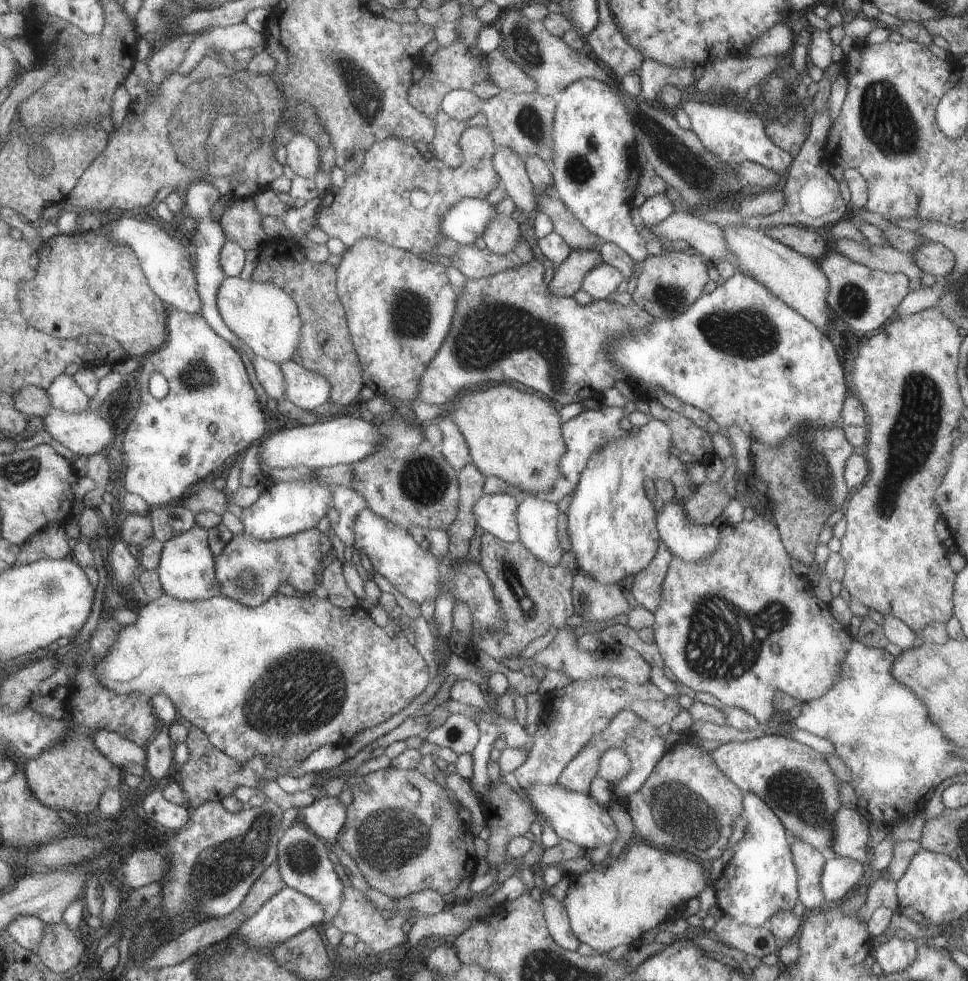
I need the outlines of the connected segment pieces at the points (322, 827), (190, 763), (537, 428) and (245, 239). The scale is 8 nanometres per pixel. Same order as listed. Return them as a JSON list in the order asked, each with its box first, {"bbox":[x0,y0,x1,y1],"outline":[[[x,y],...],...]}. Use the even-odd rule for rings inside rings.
[{"bbox":[297,796,346,846],"outline":[[[336,796],[316,798],[310,806],[299,808],[297,819],[304,822],[318,838],[334,846],[346,822],[346,808]]]},{"bbox":[180,727,268,809],"outline":[[[192,727],[189,730],[185,744],[190,752],[188,761],[180,766],[180,776],[182,782],[180,786],[184,788],[188,799],[188,808],[194,809],[202,806],[206,800],[221,802],[225,796],[234,794],[236,788],[251,787],[256,788],[260,778],[268,769],[268,760],[262,756],[253,756],[247,762],[238,762],[212,745],[206,734],[198,728]]]},{"bbox":[449,383,567,497],"outline":[[[504,383],[470,390],[460,395],[454,404],[456,410],[449,416],[464,436],[471,462],[484,477],[500,478],[512,486],[518,486],[527,495],[536,497],[554,490],[556,478],[561,477],[560,460],[567,449],[560,434],[562,420],[548,400],[538,398],[538,394],[524,394],[512,388],[512,384]]]},{"bbox":[220,197,267,251],"outline":[[[252,197],[235,198],[232,206],[223,211],[220,224],[227,241],[238,244],[244,251],[260,251],[267,240],[262,218]]]}]

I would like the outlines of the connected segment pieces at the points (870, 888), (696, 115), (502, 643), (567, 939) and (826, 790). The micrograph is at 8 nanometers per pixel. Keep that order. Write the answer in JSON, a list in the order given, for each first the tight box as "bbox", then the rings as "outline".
[{"bbox":[859,875,898,923],"outline":[[[877,875],[869,882],[866,891],[865,906],[861,912],[859,912],[862,922],[868,923],[870,920],[870,914],[880,908],[880,906],[886,906],[893,912],[898,909],[898,894],[896,891],[897,882],[890,880],[885,875]]]},{"bbox":[682,96,793,174],"outline":[[[685,96],[682,107],[690,117],[692,132],[700,138],[708,152],[712,152],[716,158],[730,165],[742,164],[750,161],[764,166],[768,170],[774,170],[778,174],[786,173],[793,162],[792,154],[788,154],[778,148],[766,134],[766,121],[763,116],[753,108],[744,112],[733,106],[710,104],[692,100]]]},{"bbox":[474,532,574,662],"outline":[[[485,532],[482,536],[482,566],[486,568],[493,586],[494,596],[500,602],[504,624],[498,632],[486,631],[486,636],[478,636],[474,644],[496,662],[518,656],[532,641],[544,637],[550,630],[567,626],[566,620],[574,614],[573,574],[559,563],[550,566],[541,562],[522,542],[508,543]]]},{"bbox":[540,888,580,951],"outline":[[[547,888],[540,902],[544,906],[544,918],[546,918],[546,930],[554,943],[568,951],[578,951],[580,942],[572,933],[569,917],[562,901],[556,900]]]},{"bbox":[711,732,843,858],"outline":[[[775,732],[762,734],[750,741],[722,744],[711,754],[720,771],[740,790],[744,793],[754,792],[774,810],[790,837],[800,838],[826,858],[833,855],[835,818],[843,805],[840,802],[838,778],[824,755]]]}]

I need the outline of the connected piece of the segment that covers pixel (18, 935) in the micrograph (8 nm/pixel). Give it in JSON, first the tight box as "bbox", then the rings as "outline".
{"bbox":[6,916,45,953],"outline":[[[18,916],[12,918],[9,926],[6,926],[9,936],[25,950],[36,953],[45,937],[45,923],[32,916]]]}

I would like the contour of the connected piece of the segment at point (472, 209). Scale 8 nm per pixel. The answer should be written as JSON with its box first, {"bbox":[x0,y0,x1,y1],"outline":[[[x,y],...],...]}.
{"bbox":[442,198,496,244],"outline":[[[460,198],[442,218],[442,236],[460,244],[475,244],[496,214],[494,204],[484,198]]]}

